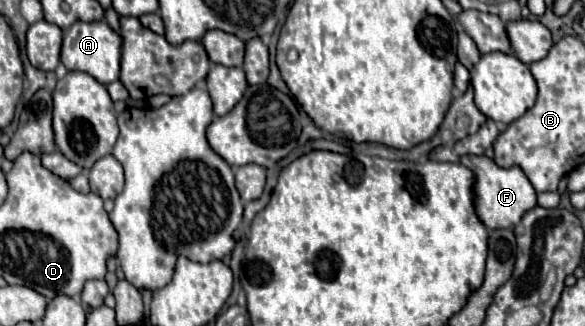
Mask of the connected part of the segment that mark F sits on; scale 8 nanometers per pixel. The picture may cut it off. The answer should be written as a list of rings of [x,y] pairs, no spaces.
[[[463,156],[461,164],[467,166],[469,170],[473,170],[477,182],[475,182],[475,208],[477,208],[477,216],[481,218],[481,222],[491,228],[513,228],[519,218],[523,218],[523,214],[527,210],[531,210],[533,206],[537,206],[537,194],[535,188],[531,186],[529,178],[525,176],[525,172],[519,166],[511,166],[511,168],[501,168],[497,166],[489,156]]]

